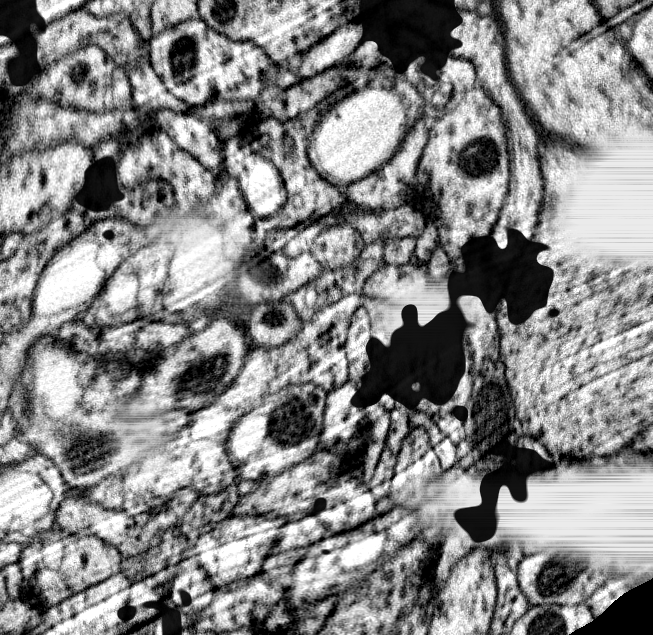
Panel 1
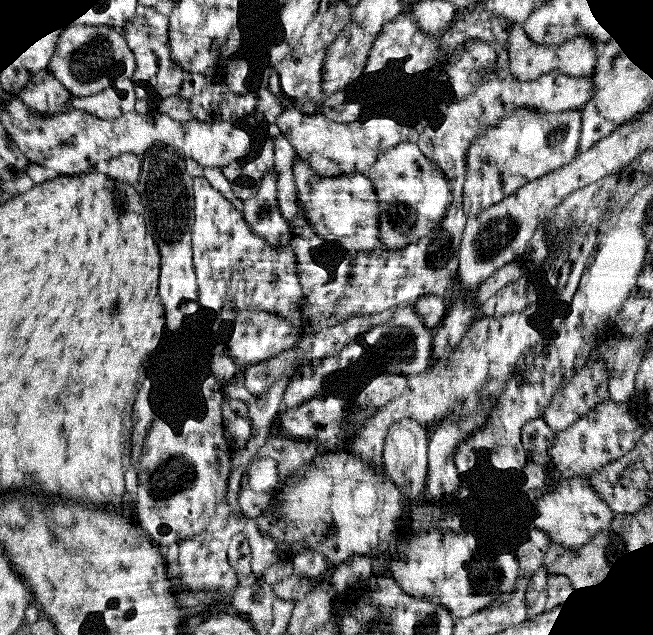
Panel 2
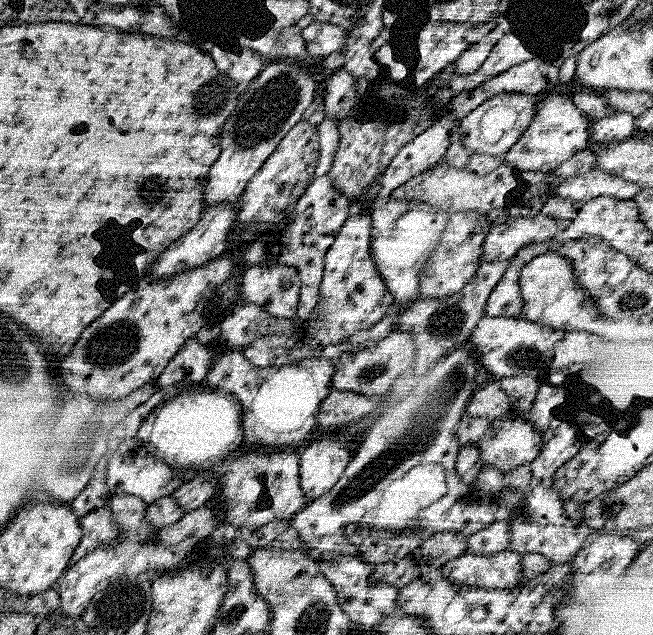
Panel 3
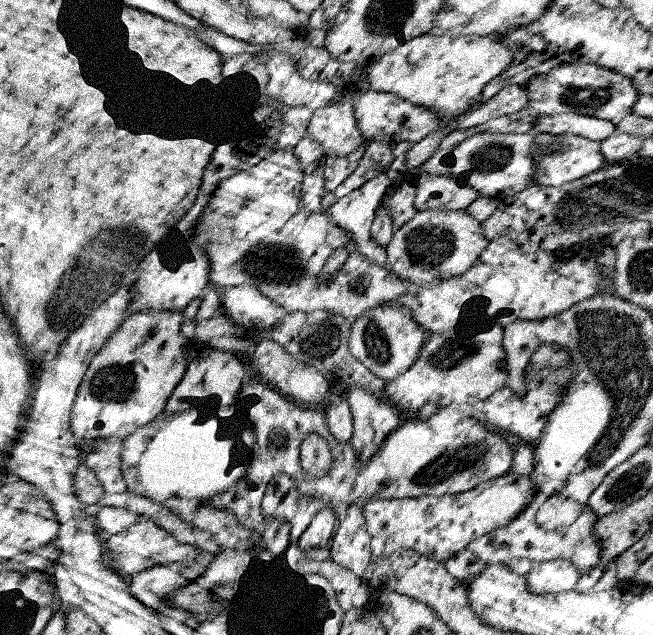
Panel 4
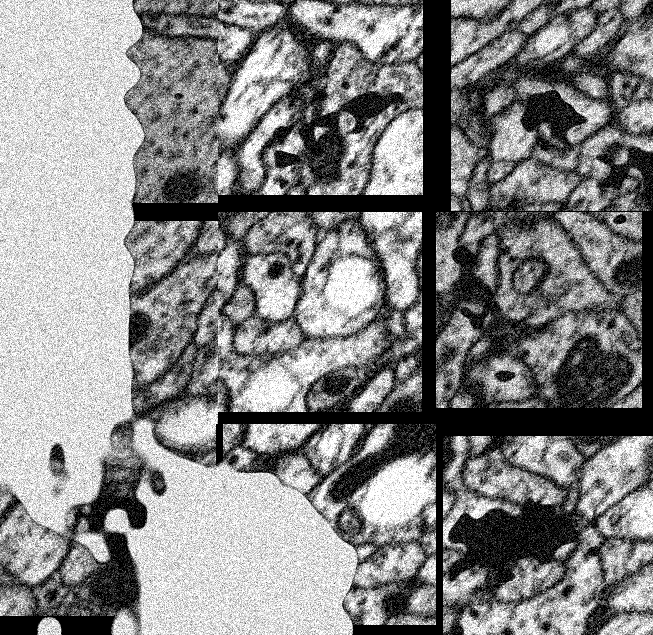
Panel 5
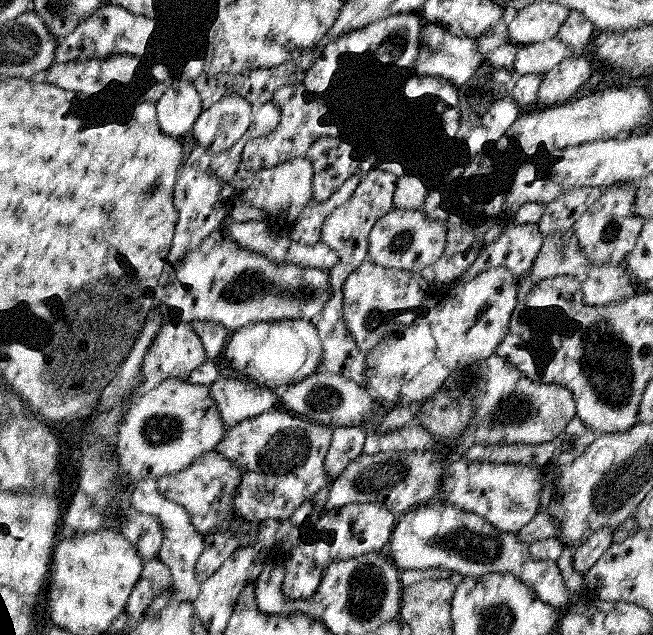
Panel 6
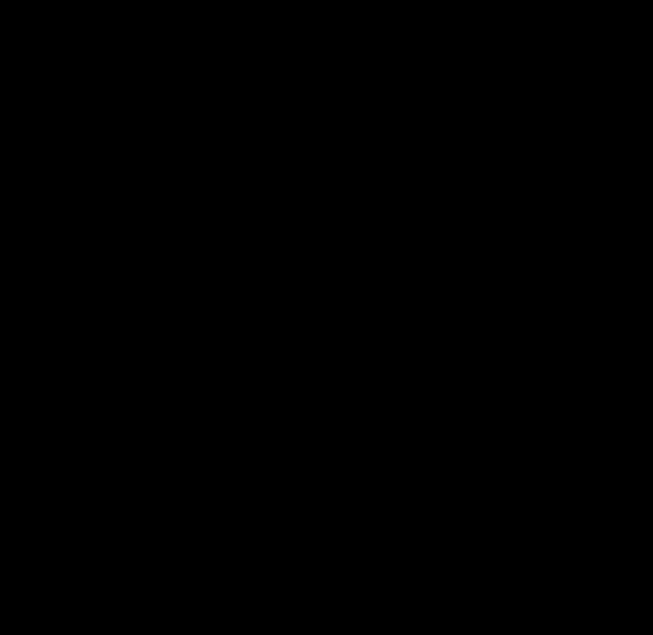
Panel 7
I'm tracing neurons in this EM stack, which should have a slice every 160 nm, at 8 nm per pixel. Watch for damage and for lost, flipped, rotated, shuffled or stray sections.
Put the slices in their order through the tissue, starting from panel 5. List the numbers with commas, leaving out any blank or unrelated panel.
5, 3, 2, 1, 4, 6

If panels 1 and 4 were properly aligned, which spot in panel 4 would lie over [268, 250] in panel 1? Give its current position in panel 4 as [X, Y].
[352, 417]

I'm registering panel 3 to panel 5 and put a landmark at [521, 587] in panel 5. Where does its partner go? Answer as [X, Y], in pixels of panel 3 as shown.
[514, 575]

